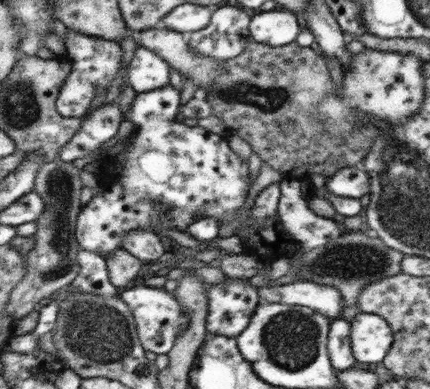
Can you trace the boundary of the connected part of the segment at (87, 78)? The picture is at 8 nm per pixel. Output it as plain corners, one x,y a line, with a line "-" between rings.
68,30
65,46
66,59
72,64
72,74
61,88
60,98
57,99
57,112
61,113
62,117
81,119
91,108
90,104
94,102
96,92
100,88
107,91
116,80
122,68
122,48
120,43
94,38
94,36
84,36
84,33
74,32
74,30

